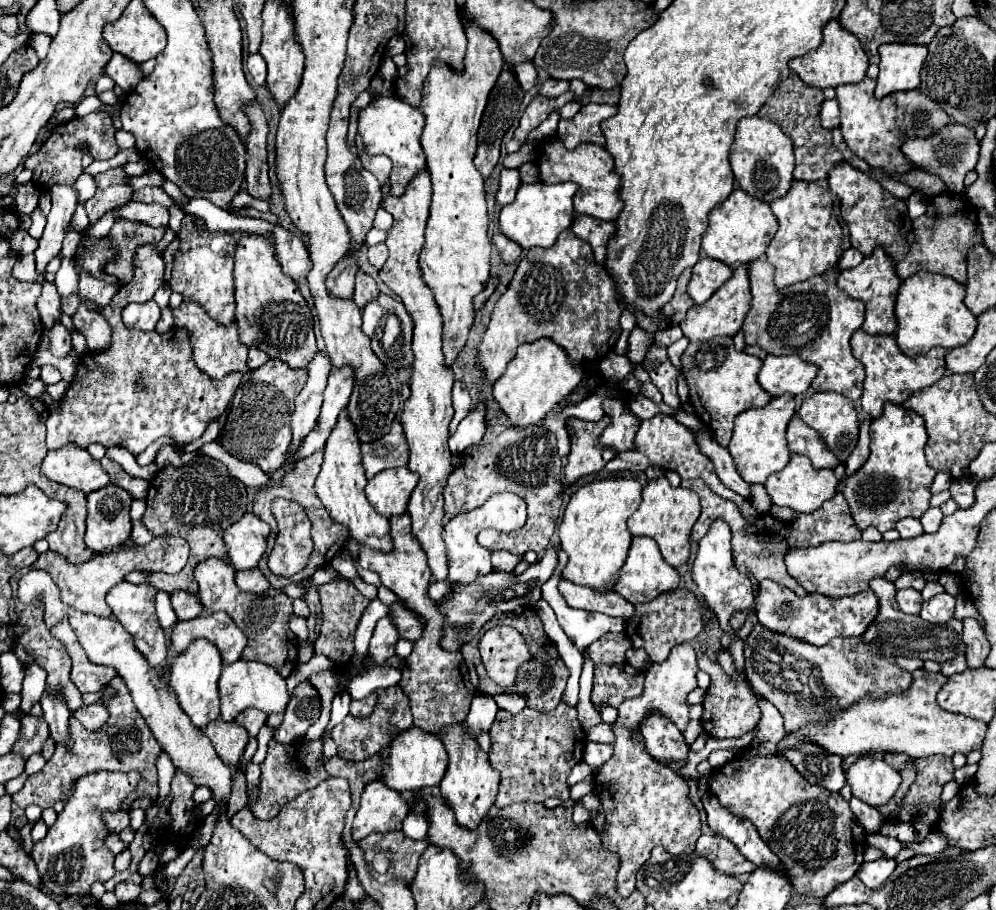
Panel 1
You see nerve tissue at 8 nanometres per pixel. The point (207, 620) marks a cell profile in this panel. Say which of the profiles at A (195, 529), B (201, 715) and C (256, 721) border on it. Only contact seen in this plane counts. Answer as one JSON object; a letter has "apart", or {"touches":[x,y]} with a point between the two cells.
{"A":"apart","B":{"touches":[208,640]},"C":"apart"}

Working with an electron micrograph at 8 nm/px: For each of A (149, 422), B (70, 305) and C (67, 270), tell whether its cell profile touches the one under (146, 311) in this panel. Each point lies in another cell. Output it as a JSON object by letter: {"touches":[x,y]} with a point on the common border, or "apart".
{"A":{"touches":[131,326]},"B":"apart","C":"apart"}

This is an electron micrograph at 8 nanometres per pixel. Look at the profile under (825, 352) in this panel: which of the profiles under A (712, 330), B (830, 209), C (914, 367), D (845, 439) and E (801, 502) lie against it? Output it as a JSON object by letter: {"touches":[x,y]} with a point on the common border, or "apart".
{"A":{"touches":[750,295]},"B":{"touches":[798,281]},"C":{"touches":[859,361]},"D":{"touches":[838,393]},"E":"apart"}

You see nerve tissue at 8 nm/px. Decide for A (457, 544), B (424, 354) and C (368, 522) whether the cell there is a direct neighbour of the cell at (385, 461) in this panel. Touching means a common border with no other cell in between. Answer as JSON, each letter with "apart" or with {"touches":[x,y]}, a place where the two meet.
{"A":"apart","B":{"touches":[405,439]},"C":{"touches":[360,462]}}

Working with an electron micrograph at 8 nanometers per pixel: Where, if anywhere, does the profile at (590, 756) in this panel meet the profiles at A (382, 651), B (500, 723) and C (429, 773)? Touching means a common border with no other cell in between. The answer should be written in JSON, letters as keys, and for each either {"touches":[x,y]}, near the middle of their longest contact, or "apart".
{"A":"apart","B":{"touches":[582,749]},"C":"apart"}

